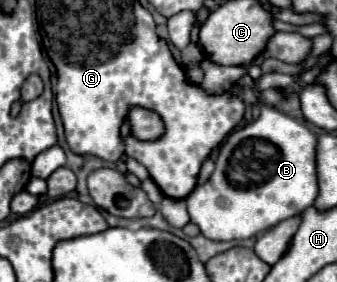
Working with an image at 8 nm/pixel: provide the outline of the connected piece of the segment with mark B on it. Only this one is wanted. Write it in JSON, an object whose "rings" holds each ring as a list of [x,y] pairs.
{"rings":[[[262,106],[258,120],[234,130],[224,140],[214,174],[186,198],[190,222],[210,240],[246,240],[304,212],[318,194],[316,138],[292,116]]]}

